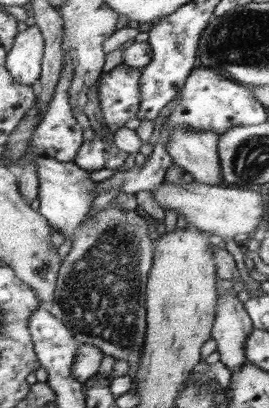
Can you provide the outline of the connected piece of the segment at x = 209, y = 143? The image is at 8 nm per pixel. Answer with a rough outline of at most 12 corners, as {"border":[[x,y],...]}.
{"border":[[174,128],[173,163],[198,183],[222,186],[214,132]]}

